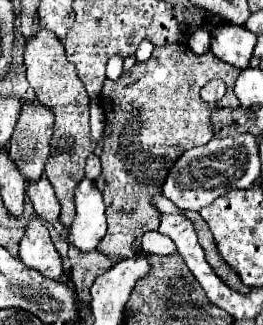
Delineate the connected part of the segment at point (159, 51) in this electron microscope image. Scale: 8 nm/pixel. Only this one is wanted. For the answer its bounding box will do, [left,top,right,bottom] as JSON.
[96,43,240,257]

